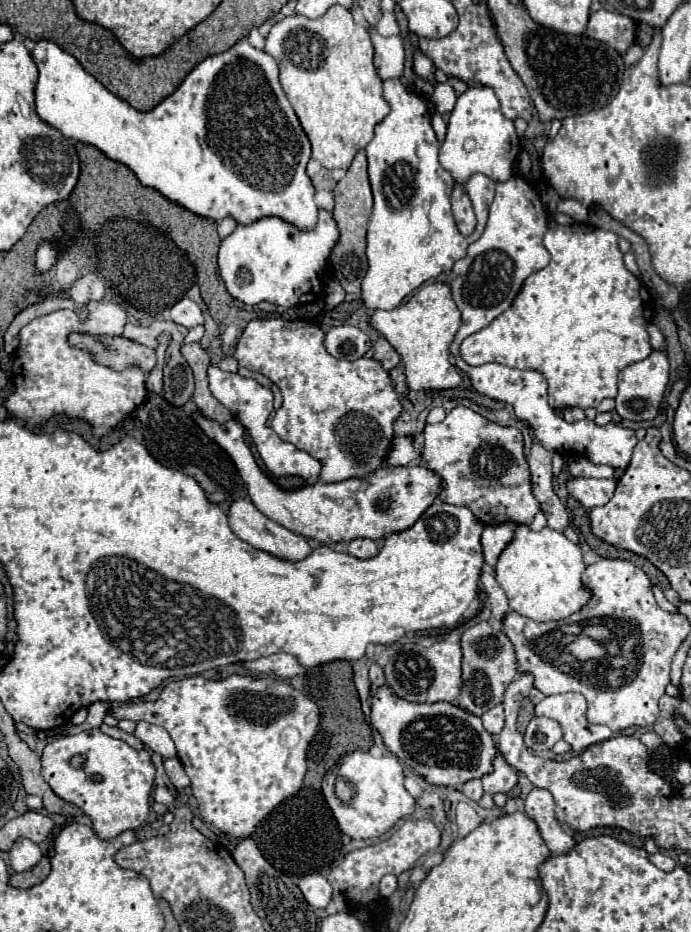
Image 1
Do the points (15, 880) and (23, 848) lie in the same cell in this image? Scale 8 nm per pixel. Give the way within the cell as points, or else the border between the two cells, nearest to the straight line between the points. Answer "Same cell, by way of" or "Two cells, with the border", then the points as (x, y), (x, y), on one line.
Two cells, with the border (13, 873), (25, 872), (30, 870), (30, 868), (34, 868), (43, 858), (43, 855)

